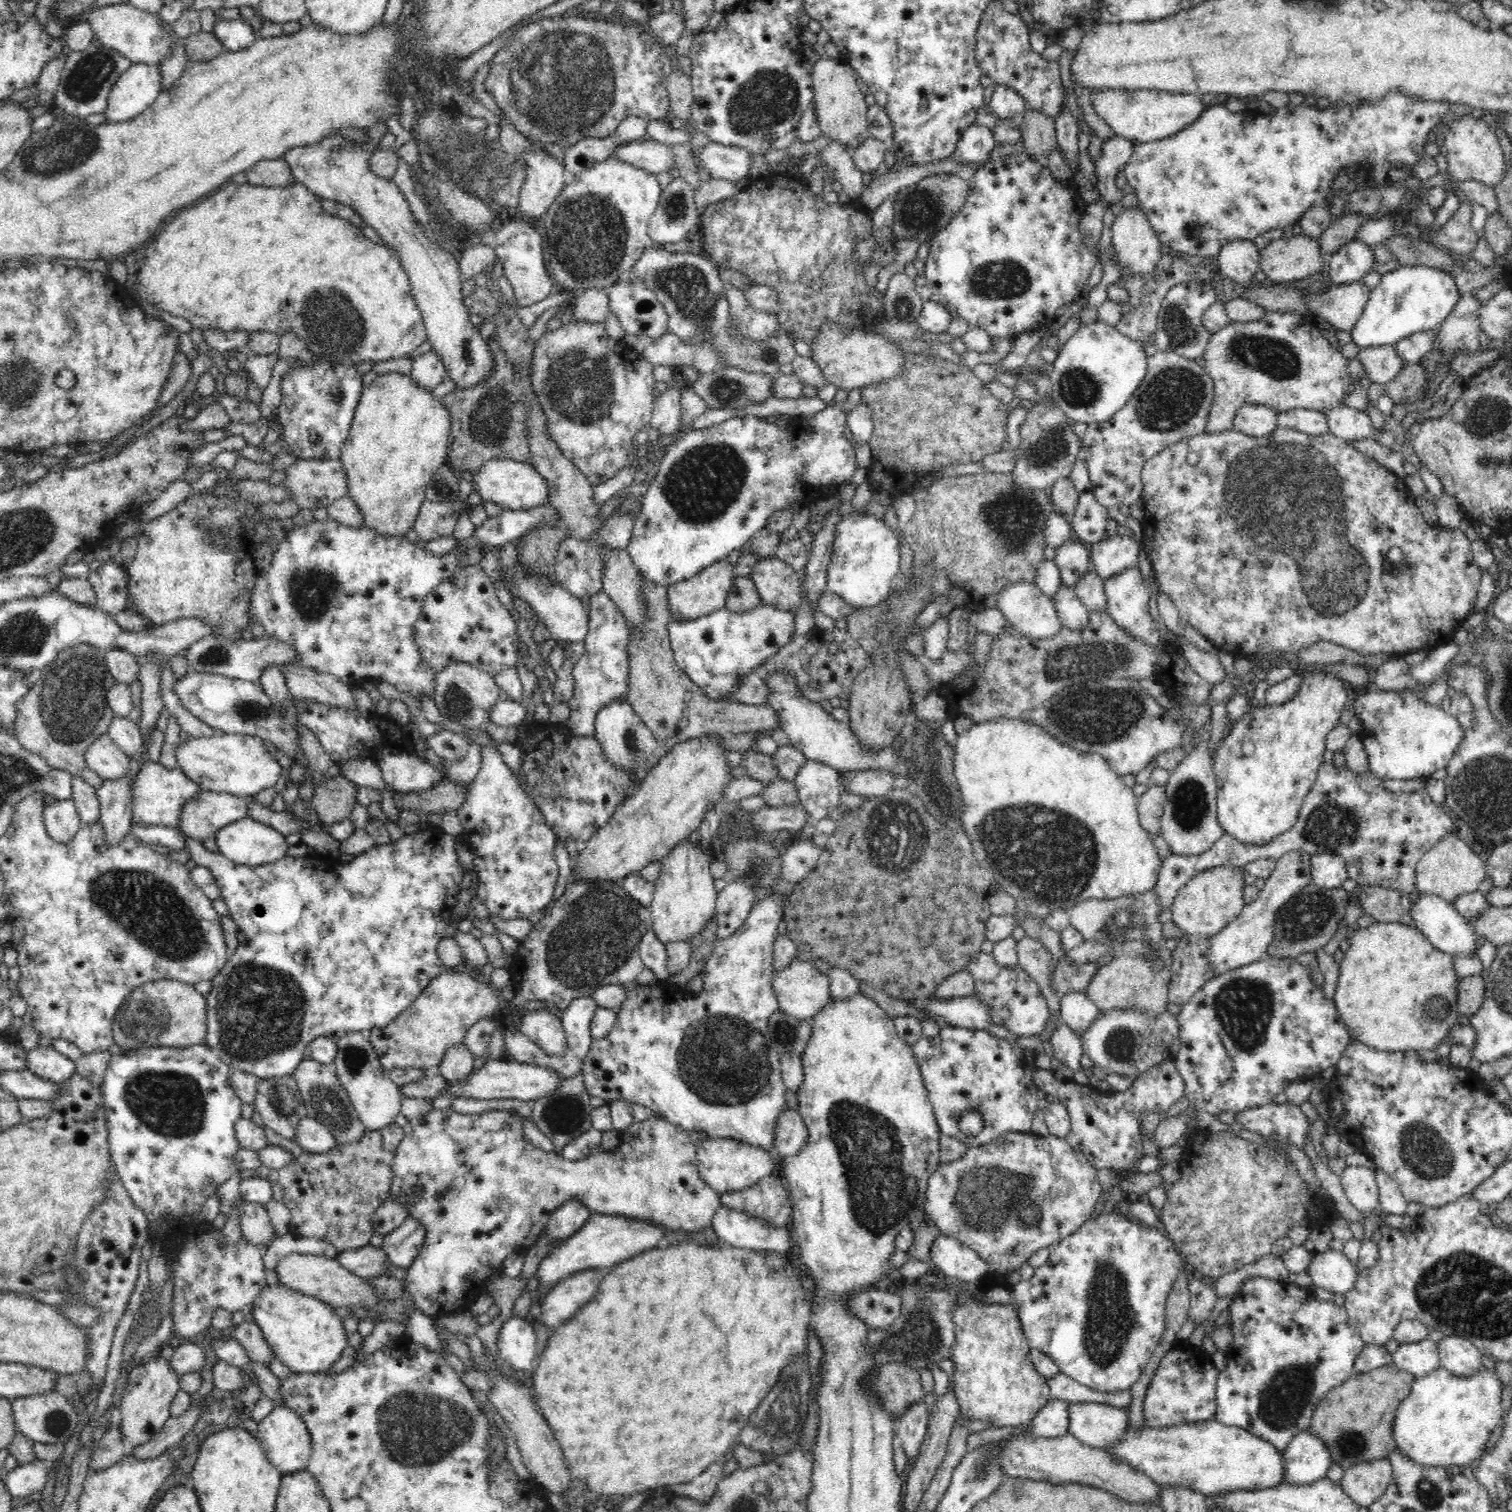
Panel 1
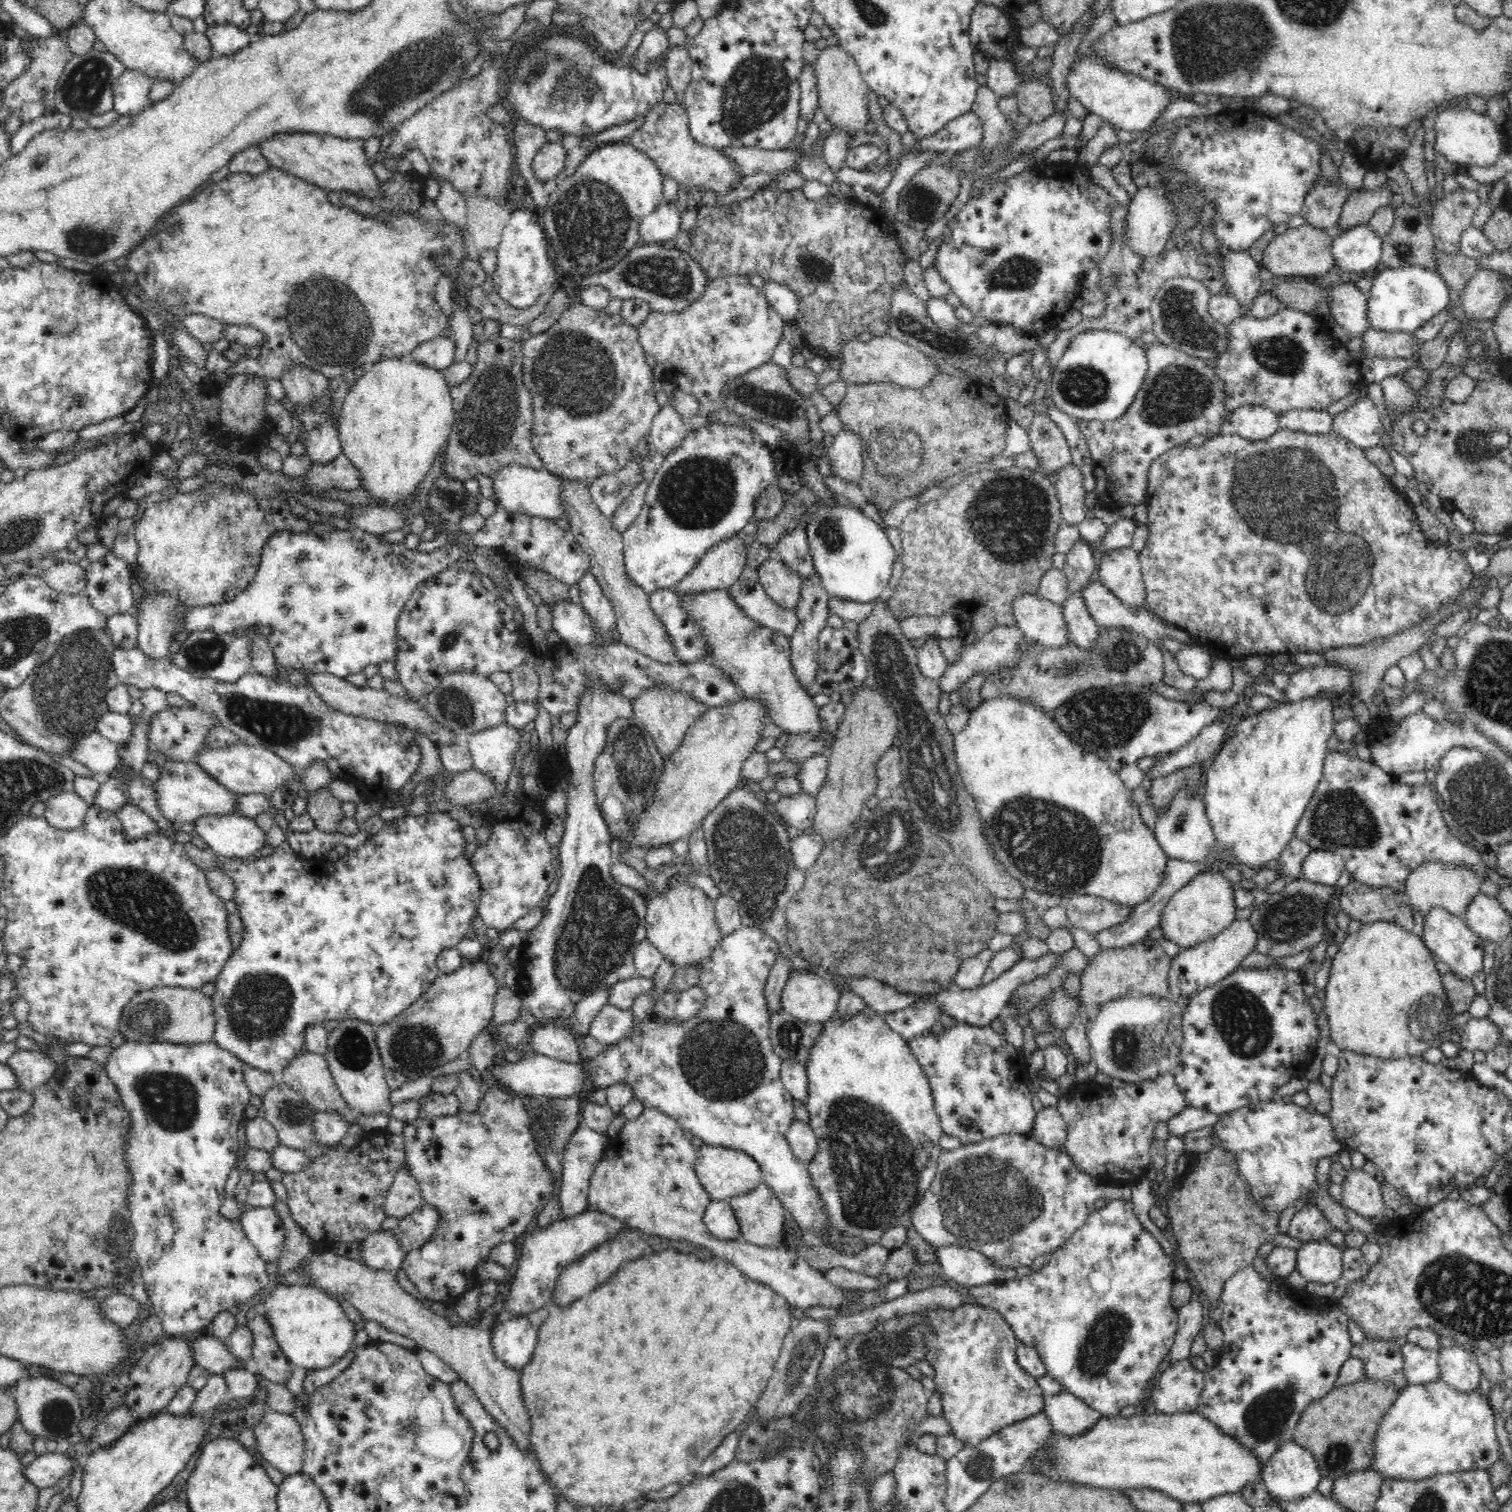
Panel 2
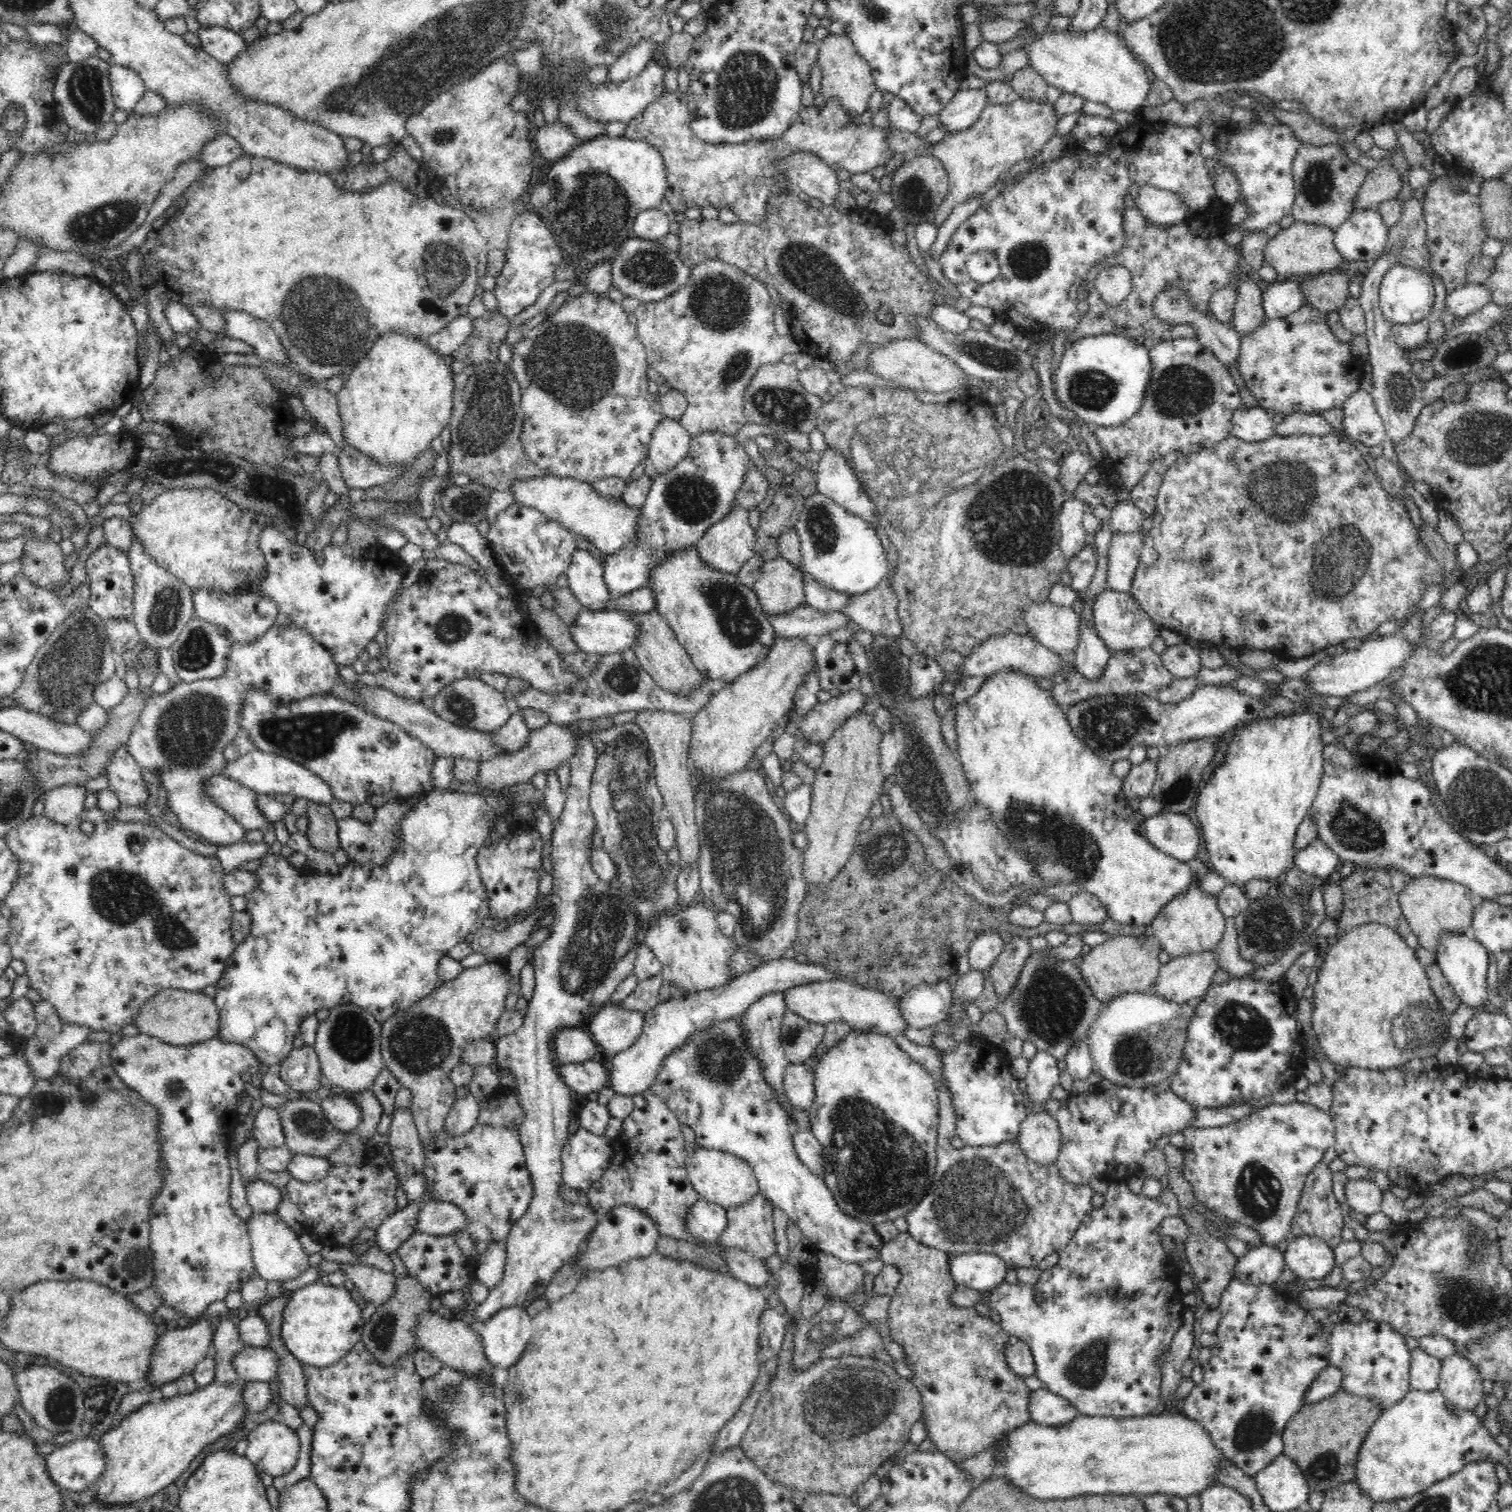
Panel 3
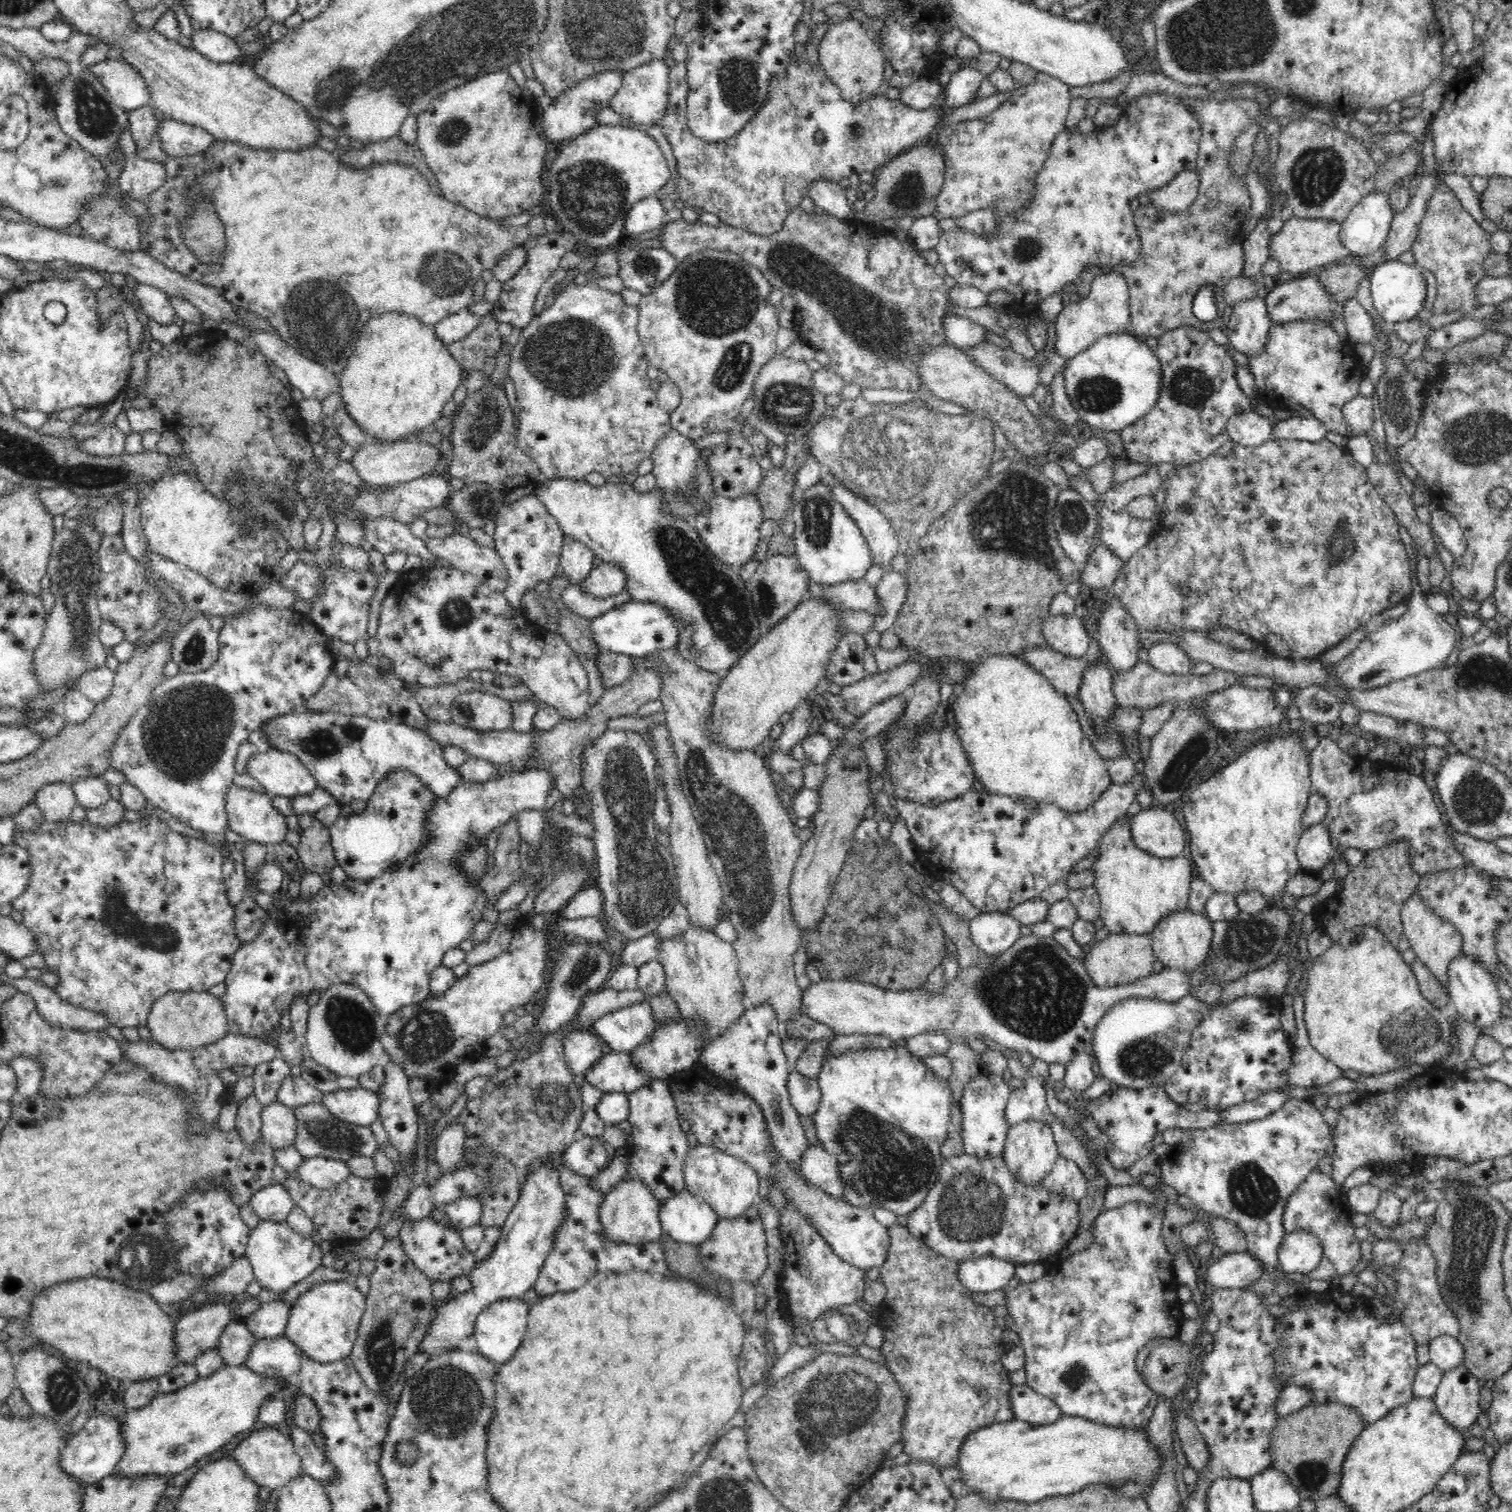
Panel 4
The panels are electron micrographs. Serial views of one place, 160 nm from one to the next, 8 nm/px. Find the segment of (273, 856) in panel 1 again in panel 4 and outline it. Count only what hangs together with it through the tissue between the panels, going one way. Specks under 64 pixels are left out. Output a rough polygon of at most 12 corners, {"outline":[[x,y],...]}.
{"outline":[[308,614],[228,615],[109,766],[154,807],[229,829],[235,756],[336,657]]}

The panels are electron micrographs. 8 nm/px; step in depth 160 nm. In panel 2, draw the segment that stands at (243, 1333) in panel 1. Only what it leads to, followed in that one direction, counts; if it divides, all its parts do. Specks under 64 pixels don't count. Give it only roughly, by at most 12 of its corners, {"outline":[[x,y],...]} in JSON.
{"outline":[[256,1309],[246,1325],[258,1374],[286,1386],[292,1366],[266,1315]]}

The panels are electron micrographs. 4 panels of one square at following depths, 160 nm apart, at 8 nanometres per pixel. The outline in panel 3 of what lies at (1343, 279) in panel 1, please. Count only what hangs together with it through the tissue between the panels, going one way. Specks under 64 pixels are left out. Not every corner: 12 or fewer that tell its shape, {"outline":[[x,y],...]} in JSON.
{"outline":[[1378,208],[1355,210],[1334,231],[1343,259],[1375,262],[1389,229]]}

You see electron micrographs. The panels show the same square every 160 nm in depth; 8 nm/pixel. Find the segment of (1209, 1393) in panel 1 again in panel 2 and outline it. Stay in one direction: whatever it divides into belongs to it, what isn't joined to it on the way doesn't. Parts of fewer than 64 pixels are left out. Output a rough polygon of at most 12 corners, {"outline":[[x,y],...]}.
{"outline":[[1171,1364],[1152,1388],[1158,1413],[1195,1412],[1206,1370]]}

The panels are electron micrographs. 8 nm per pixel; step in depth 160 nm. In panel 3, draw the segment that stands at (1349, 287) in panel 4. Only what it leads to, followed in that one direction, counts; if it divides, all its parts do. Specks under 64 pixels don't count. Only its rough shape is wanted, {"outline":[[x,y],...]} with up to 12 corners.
{"outline":[[1343,271],[1300,284],[1304,304],[1327,314],[1348,298]]}

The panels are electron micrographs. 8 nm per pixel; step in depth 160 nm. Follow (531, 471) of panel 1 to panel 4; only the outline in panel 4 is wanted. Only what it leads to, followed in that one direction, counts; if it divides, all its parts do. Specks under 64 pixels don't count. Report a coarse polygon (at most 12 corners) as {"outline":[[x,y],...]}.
{"outline":[[551,480],[565,535],[682,621],[724,679],[762,638],[747,583],[660,488]]}

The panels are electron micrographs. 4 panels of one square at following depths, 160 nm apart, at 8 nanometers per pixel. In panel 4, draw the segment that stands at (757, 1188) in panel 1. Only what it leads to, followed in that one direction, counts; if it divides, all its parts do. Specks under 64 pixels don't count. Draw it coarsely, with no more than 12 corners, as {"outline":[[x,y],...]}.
{"outline":[[753,1205],[720,1219],[699,1259],[730,1285],[755,1284],[768,1268]]}

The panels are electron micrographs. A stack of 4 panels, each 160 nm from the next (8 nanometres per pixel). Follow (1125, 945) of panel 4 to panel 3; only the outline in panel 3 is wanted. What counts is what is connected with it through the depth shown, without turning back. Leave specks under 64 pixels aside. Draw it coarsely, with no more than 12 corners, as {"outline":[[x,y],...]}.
{"outline":[[1110,936],[1083,957],[1080,973],[1105,1003],[1155,994],[1159,940]]}

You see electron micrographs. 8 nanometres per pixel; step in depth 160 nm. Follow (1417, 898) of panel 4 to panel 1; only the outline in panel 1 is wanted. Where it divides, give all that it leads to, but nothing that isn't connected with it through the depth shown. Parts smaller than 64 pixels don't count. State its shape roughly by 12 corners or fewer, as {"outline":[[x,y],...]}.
{"outline":[[1455,833],[1417,862],[1415,889],[1453,904],[1486,863]]}

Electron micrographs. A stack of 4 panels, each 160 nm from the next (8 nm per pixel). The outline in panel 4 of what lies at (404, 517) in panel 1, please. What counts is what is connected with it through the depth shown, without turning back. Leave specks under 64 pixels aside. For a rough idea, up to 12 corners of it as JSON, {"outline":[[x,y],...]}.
{"outline":[[370,317],[339,376],[367,441],[442,417],[464,381],[435,328]]}

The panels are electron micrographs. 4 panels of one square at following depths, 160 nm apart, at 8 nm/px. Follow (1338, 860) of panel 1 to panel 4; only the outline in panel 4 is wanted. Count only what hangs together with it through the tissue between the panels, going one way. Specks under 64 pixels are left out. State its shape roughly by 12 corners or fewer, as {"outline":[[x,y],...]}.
{"outline":[[1323,823],[1303,829],[1302,869],[1327,873],[1336,848]]}

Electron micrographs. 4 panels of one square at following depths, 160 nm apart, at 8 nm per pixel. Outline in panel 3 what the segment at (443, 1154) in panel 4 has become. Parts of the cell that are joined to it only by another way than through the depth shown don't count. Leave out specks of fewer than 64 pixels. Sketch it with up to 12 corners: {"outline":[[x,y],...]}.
{"outline":[[458,1098],[443,1124],[460,1138],[477,1124],[481,1100]]}

